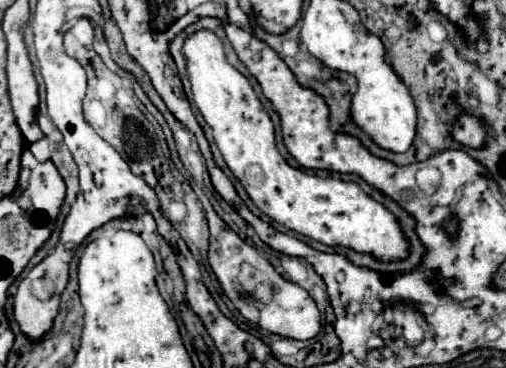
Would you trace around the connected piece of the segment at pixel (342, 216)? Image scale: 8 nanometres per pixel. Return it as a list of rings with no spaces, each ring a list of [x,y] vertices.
[[[207,30],[195,32],[185,42],[189,80],[195,106],[213,128],[213,138],[229,170],[243,184],[255,206],[271,220],[299,234],[311,236],[327,246],[349,246],[357,252],[377,254],[377,258],[405,258],[405,238],[393,222],[393,214],[373,202],[357,184],[335,178],[319,178],[291,168],[275,146],[273,122],[253,92],[249,80],[225,62],[221,40]]]

